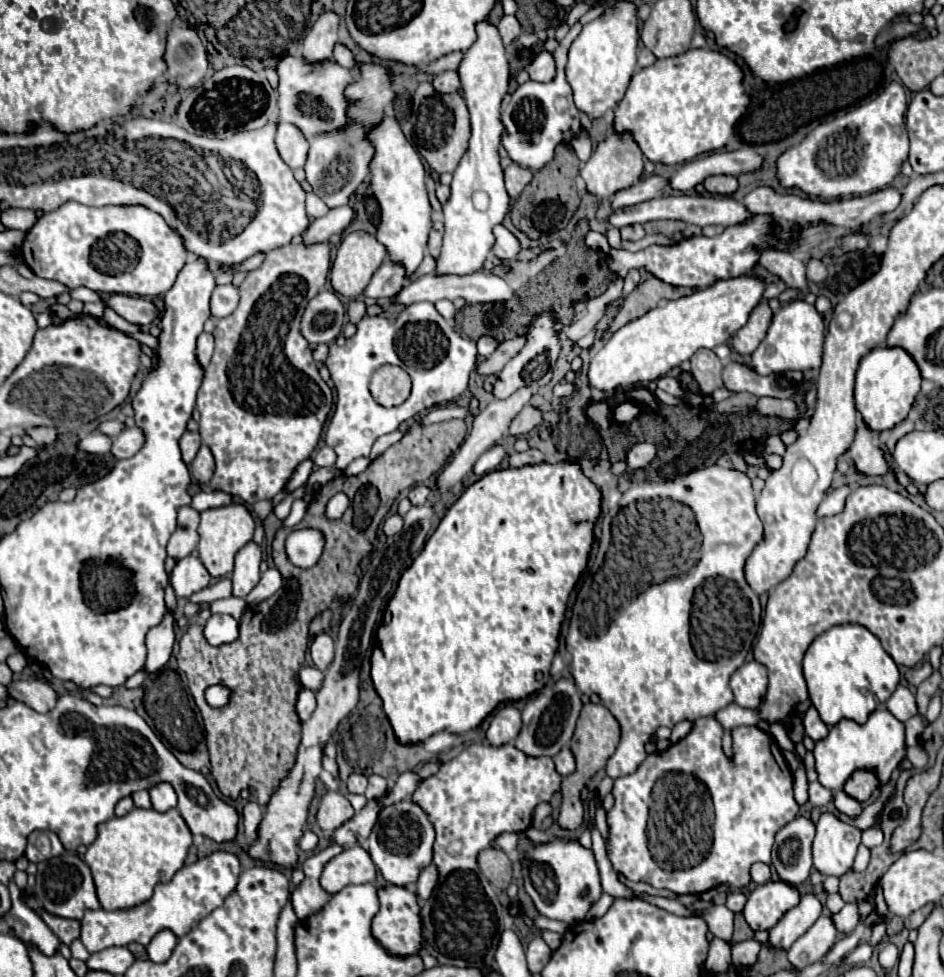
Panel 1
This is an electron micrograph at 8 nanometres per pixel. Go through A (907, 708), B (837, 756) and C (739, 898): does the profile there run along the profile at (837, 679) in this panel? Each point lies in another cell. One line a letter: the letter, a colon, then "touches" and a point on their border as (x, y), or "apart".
A: touches (890, 695)
B: touches (856, 721)
C: apart

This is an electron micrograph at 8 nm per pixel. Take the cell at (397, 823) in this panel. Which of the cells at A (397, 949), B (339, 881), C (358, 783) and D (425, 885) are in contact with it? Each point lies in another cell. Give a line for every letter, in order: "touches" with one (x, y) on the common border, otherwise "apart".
A: touches (395, 885)
B: touches (373, 861)
C: apart
D: touches (421, 871)

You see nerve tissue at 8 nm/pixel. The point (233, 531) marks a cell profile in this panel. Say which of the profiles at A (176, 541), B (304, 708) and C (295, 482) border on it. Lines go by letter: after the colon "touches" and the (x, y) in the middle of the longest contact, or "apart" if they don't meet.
A: touches (198, 532)
B: apart
C: apart

